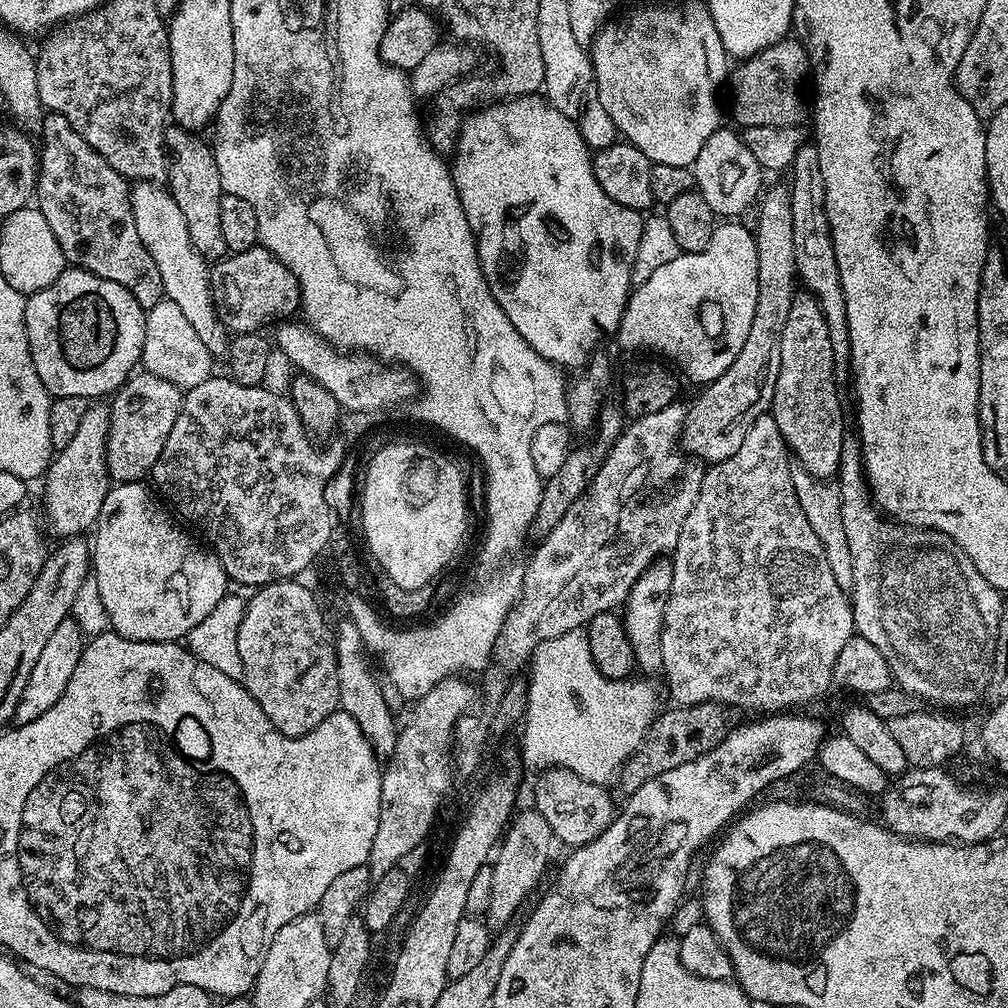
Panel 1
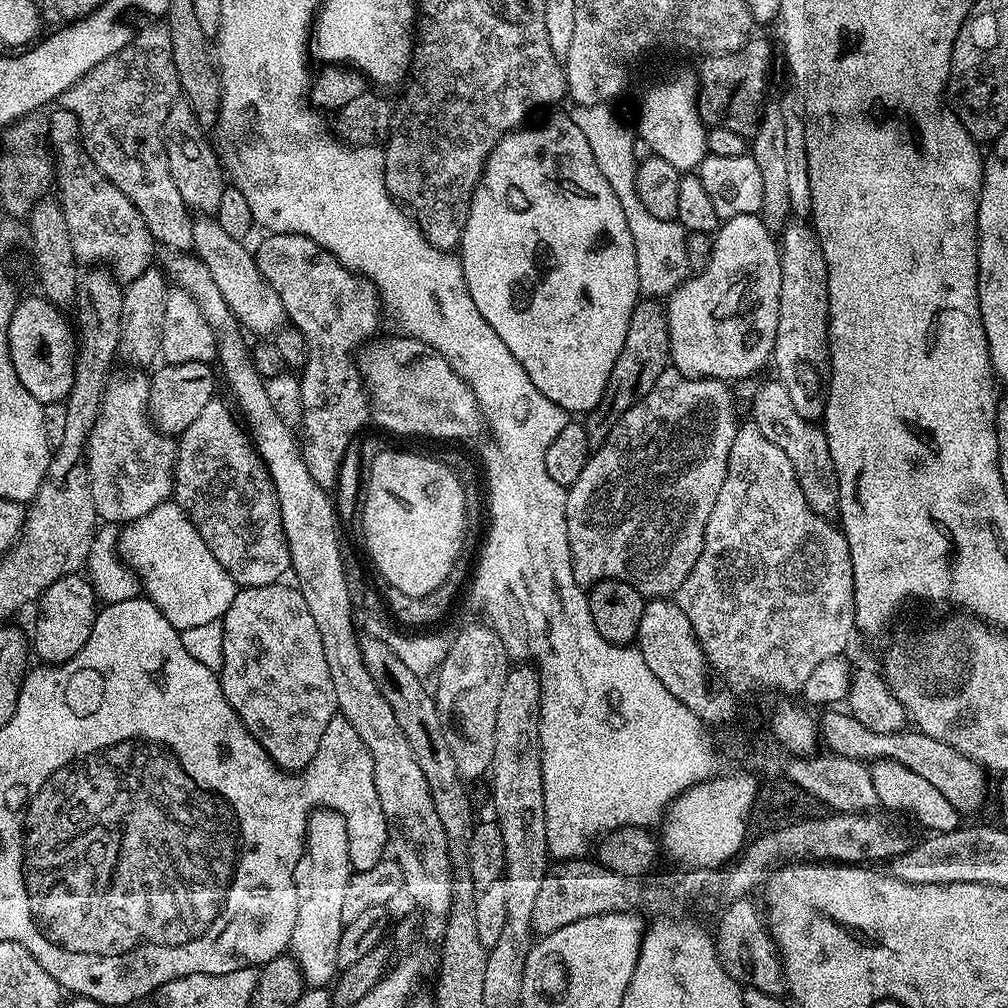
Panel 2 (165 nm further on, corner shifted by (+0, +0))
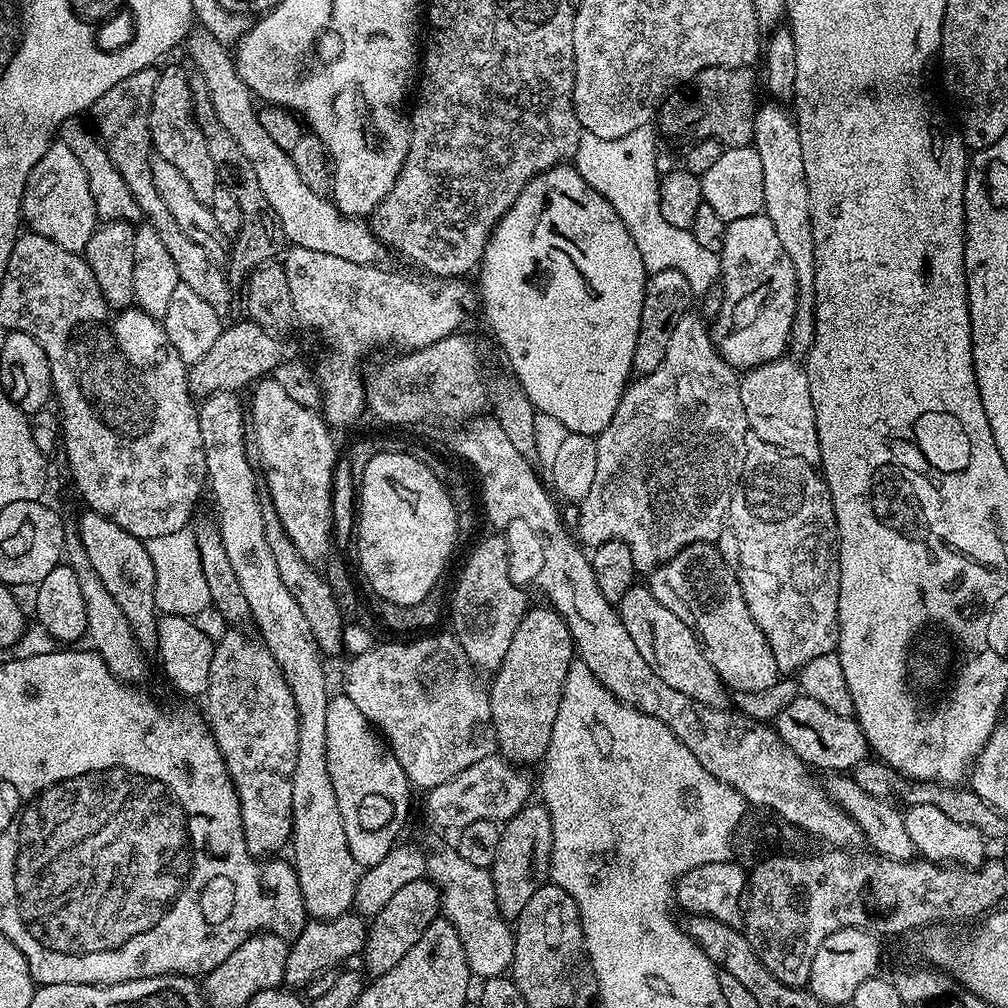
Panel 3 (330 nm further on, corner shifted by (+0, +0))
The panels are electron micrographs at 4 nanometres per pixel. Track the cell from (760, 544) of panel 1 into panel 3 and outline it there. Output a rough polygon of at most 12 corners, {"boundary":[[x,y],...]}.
{"boundary":[[749,431],[718,547],[781,673],[837,651],[828,483]]}

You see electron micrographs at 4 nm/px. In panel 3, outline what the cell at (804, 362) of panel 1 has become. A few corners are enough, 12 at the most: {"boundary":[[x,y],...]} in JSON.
{"boundary":[[783,103],[756,109],[763,215],[794,266],[791,351],[814,332],[814,234],[802,142]]}

